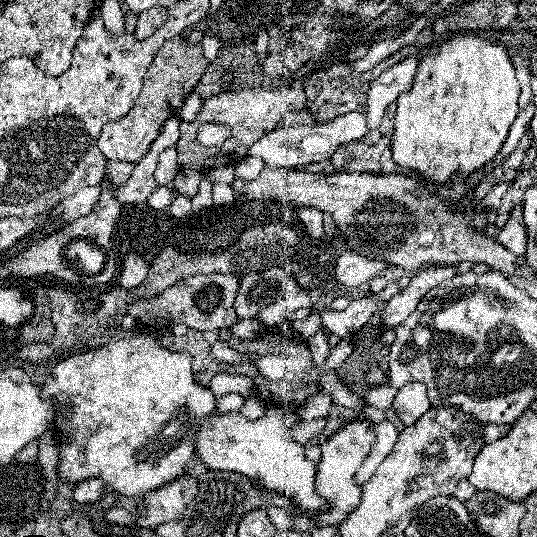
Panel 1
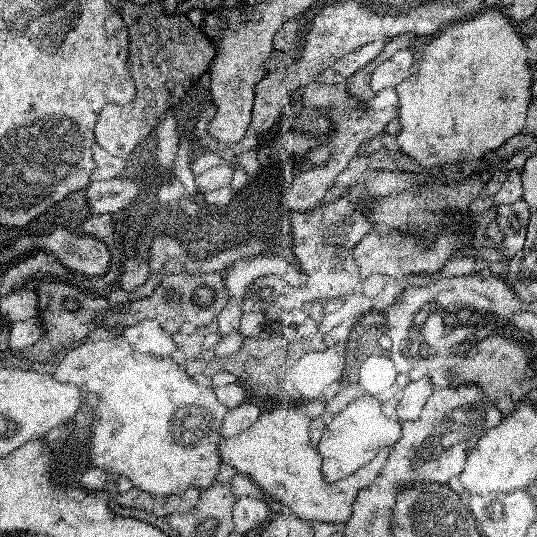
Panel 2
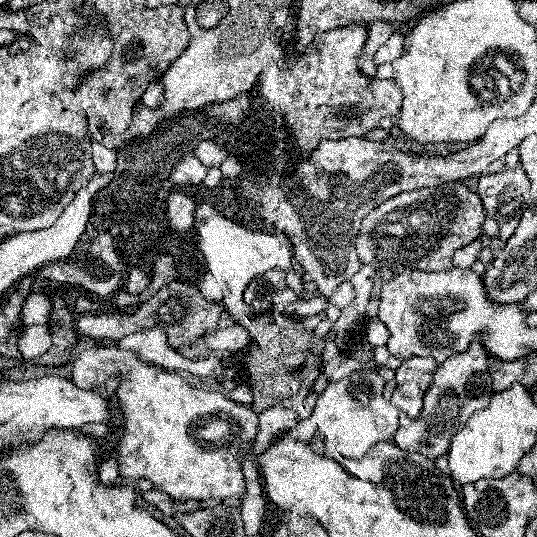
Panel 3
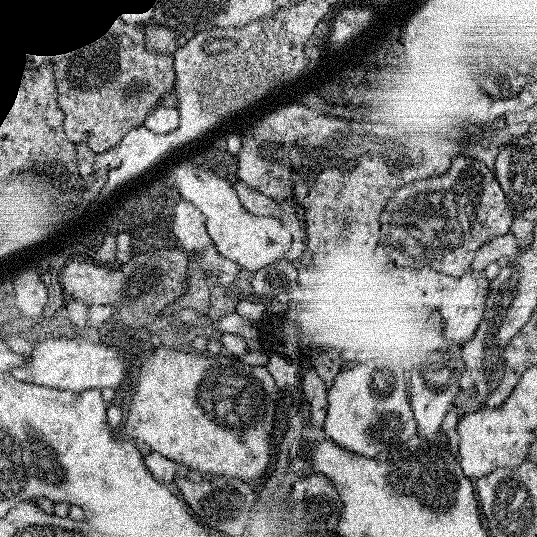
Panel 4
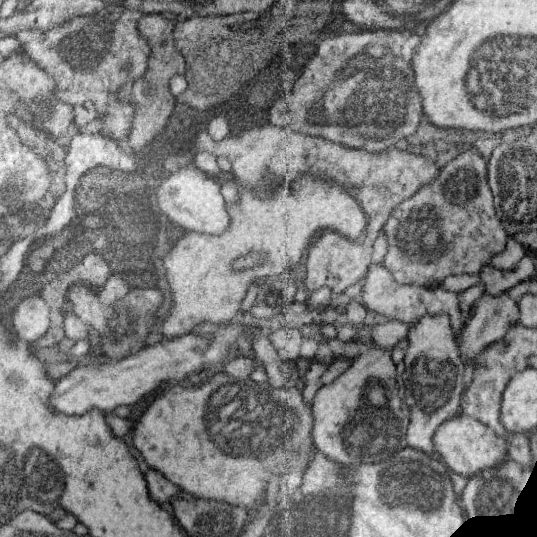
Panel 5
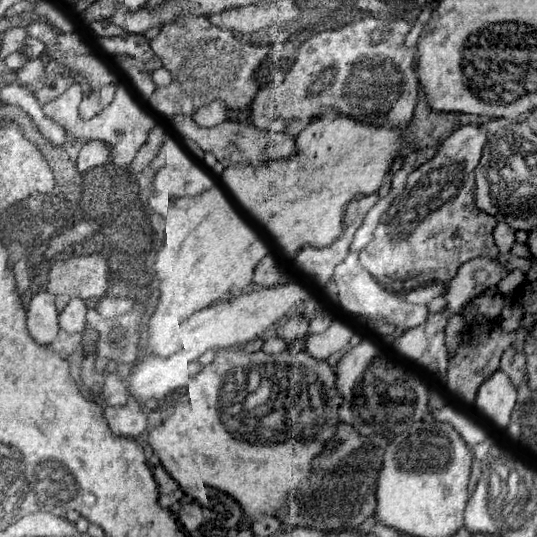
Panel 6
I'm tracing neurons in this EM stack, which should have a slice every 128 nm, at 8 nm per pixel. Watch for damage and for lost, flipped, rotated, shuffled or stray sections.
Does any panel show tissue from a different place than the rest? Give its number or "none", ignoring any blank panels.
none

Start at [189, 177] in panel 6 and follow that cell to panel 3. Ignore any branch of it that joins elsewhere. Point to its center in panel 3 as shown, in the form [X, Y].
[236, 256]

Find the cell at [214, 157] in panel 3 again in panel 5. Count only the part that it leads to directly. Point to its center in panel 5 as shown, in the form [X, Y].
[218, 128]

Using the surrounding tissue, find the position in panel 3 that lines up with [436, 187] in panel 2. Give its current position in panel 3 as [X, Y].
[429, 177]

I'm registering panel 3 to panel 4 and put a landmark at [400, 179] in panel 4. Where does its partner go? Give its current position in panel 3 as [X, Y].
[389, 190]

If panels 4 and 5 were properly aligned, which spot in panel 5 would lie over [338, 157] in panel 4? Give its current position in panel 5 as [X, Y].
[337, 183]

